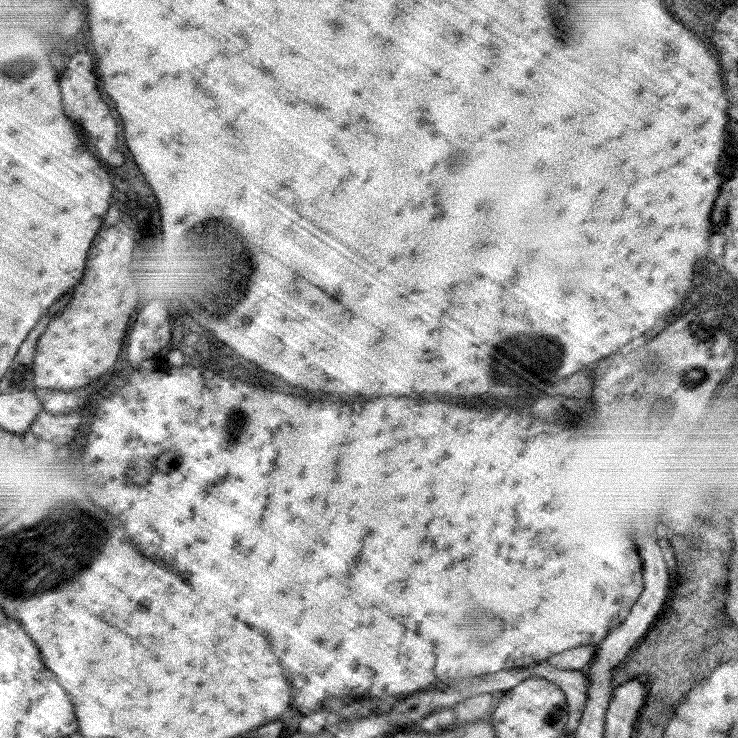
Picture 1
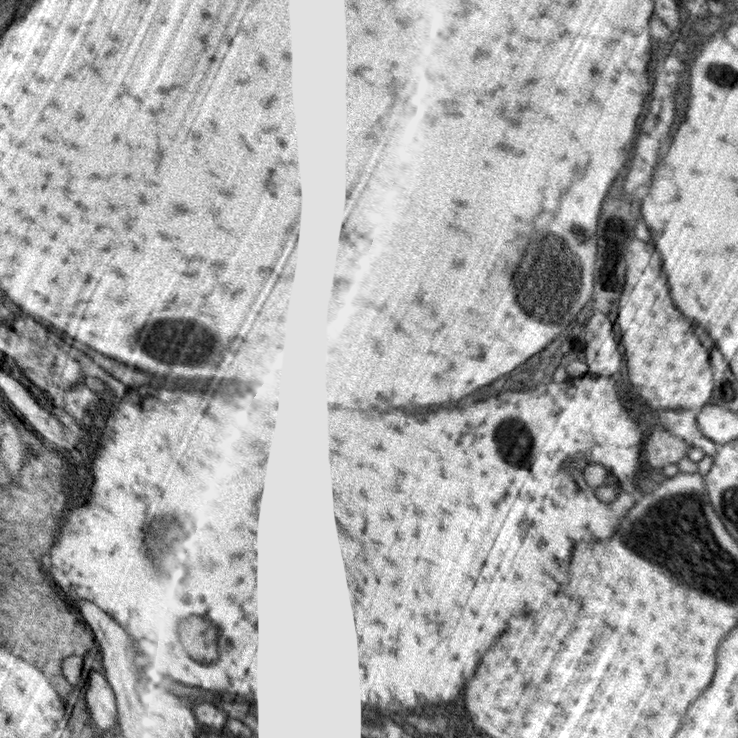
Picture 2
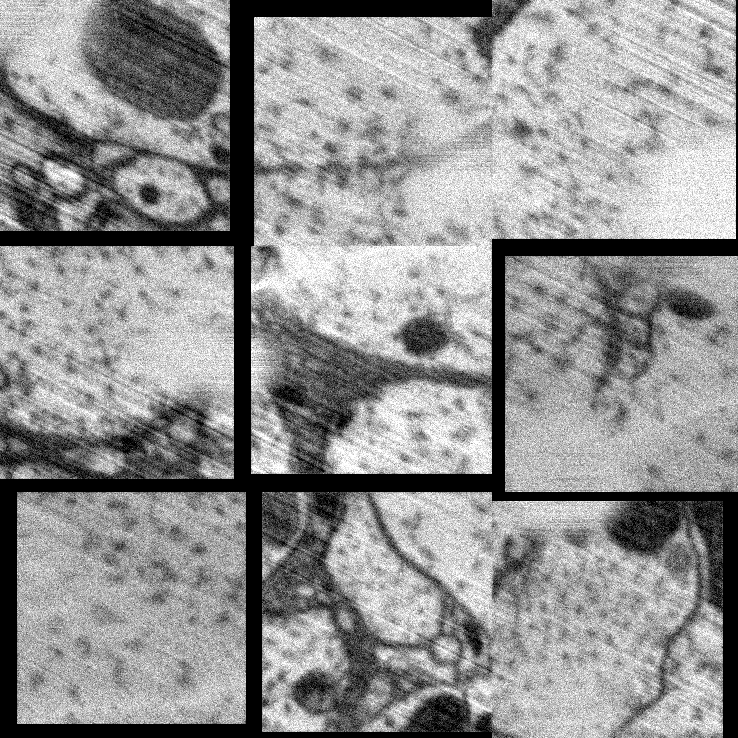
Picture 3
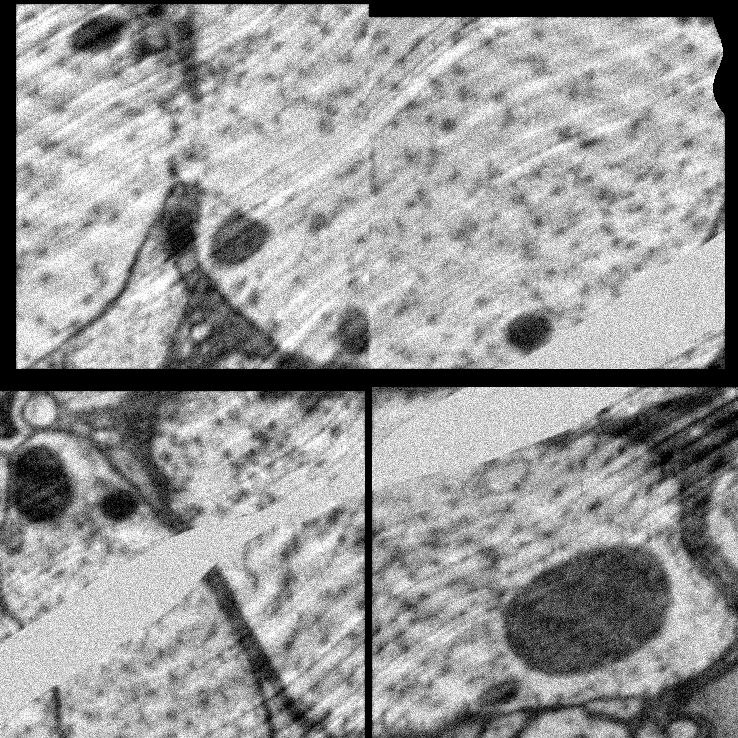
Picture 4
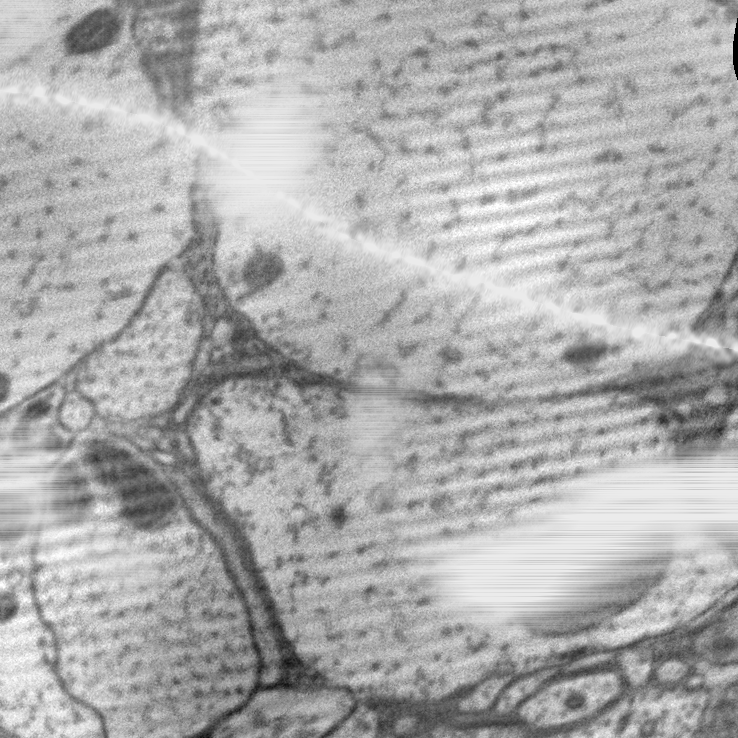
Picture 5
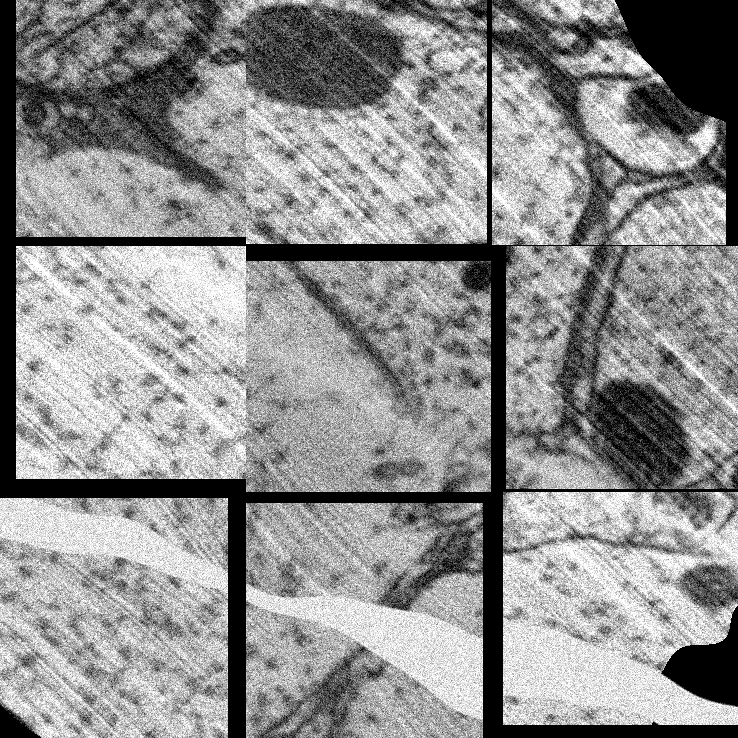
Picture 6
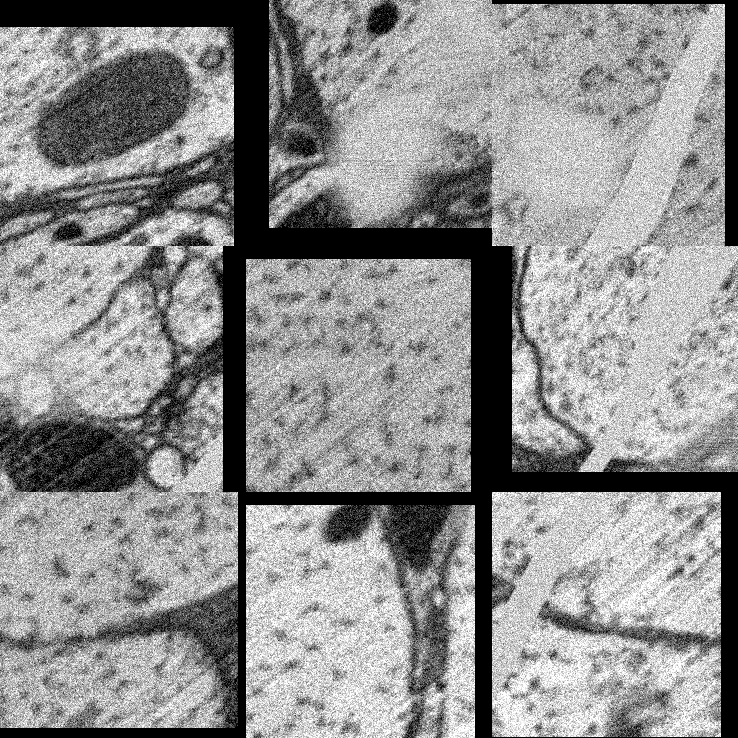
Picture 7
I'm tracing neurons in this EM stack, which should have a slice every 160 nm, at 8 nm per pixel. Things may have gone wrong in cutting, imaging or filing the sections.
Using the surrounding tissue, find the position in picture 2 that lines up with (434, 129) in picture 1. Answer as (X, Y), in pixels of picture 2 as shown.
(280, 116)

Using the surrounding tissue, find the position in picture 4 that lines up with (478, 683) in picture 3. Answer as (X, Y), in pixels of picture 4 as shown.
(0, 438)

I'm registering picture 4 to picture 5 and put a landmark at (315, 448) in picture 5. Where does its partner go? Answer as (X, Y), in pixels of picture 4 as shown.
(294, 460)

